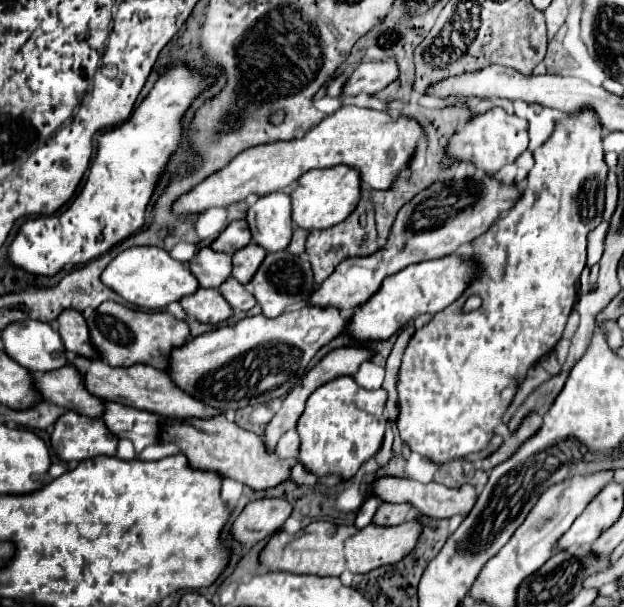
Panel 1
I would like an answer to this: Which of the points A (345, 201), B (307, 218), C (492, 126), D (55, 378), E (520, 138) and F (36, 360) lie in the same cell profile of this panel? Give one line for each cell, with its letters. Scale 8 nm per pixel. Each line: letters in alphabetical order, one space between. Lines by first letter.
A B
C E
D
F

